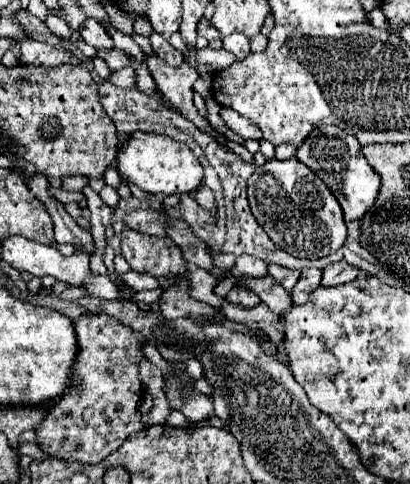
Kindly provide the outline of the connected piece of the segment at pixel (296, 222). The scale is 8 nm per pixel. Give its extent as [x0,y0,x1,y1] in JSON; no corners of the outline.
[247,157,347,259]

